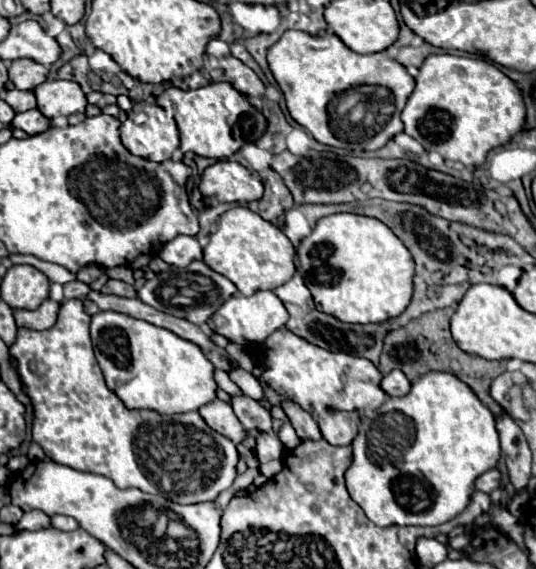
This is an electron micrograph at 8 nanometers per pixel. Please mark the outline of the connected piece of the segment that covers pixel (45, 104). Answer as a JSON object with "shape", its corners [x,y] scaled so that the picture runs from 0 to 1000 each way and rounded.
{"shape":[[[84,142],[65,153],[69,192],[88,206],[129,206],[136,199],[155,199],[162,174],[140,142]]]}

